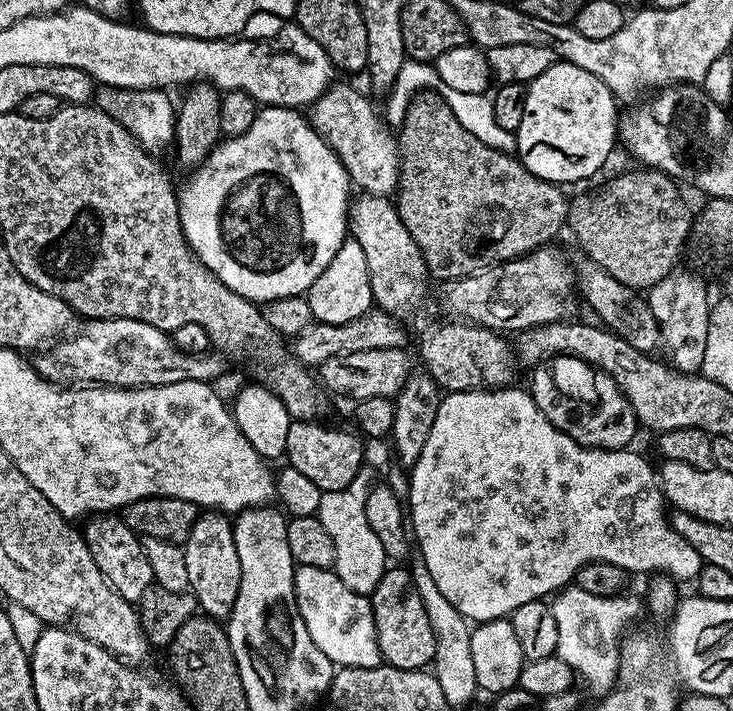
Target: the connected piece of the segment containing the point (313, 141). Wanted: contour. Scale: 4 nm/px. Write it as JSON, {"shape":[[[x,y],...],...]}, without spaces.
{"shape":[[[261,107],[256,113],[250,130],[246,130],[237,136],[221,139],[209,155],[205,157],[203,163],[189,176],[192,177],[184,185],[179,185],[178,199],[180,202],[182,234],[186,238],[188,245],[191,246],[192,253],[223,284],[230,286],[230,290],[242,294],[242,298],[255,300],[261,306],[267,304],[270,300],[277,300],[278,298],[304,296],[309,286],[314,282],[314,278],[318,278],[318,274],[322,274],[322,270],[326,270],[326,266],[330,266],[330,258],[334,258],[334,254],[338,254],[338,246],[342,246],[342,242],[349,235],[350,195],[348,196],[348,188],[350,189],[350,181],[348,171],[342,166],[342,162],[335,150],[318,135],[316,129],[306,119],[303,111],[294,108]]]}

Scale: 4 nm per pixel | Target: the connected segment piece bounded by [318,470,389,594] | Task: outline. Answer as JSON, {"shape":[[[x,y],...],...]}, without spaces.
{"shape":[[[361,470],[354,482],[350,482],[350,486],[323,493],[318,513],[322,526],[326,526],[326,534],[334,538],[336,576],[342,578],[342,582],[346,582],[350,590],[365,594],[370,594],[376,589],[389,563],[388,556],[382,550],[382,542],[378,542],[374,530],[370,530],[370,522],[366,522],[366,496],[373,480],[374,477],[368,470]]]}

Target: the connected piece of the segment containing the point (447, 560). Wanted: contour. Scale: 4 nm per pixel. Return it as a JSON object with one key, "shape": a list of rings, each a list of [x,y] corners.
{"shape":[[[516,387],[447,393],[438,406],[438,415],[434,418],[434,427],[426,437],[426,446],[422,446],[422,454],[418,454],[418,462],[410,470],[406,497],[410,532],[414,537],[415,547],[416,544],[420,547],[419,559],[426,562],[426,570],[430,570],[434,583],[438,585],[438,590],[442,590],[442,594],[446,594],[446,599],[454,602],[454,606],[469,622],[503,620],[511,617],[518,606],[526,606],[526,602],[544,600],[559,593],[575,581],[577,570],[590,562],[610,562],[629,574],[650,572],[649,574],[669,576],[676,582],[695,581],[706,561],[698,554],[698,550],[694,550],[694,546],[690,546],[690,542],[686,542],[686,538],[682,538],[682,534],[674,531],[666,512],[664,516],[666,501],[660,491],[658,472],[655,467],[648,465],[647,458],[628,448],[583,448],[578,442],[574,442],[574,438],[570,438],[548,421],[546,414],[538,410],[531,391],[524,389],[523,392]]]}

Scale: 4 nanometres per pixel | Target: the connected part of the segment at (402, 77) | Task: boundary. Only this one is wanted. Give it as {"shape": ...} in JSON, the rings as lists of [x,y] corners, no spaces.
{"shape":[[[405,59],[402,70],[398,70],[398,78],[393,82],[390,91],[387,93],[387,96],[389,96],[384,108],[382,104],[382,112],[387,123],[392,126],[399,126],[404,120],[404,112],[408,108],[408,103],[411,102],[412,97],[418,92],[436,89],[438,89],[443,100],[448,103],[450,110],[454,112],[454,118],[458,118],[458,122],[462,122],[462,126],[466,126],[466,130],[470,130],[470,134],[474,134],[474,138],[478,138],[478,142],[482,142],[487,148],[515,153],[516,134],[502,126],[498,126],[498,122],[494,119],[494,106],[491,99],[485,98],[483,95],[466,99],[463,92],[452,90],[450,87],[441,84],[435,67],[423,60]]]}

